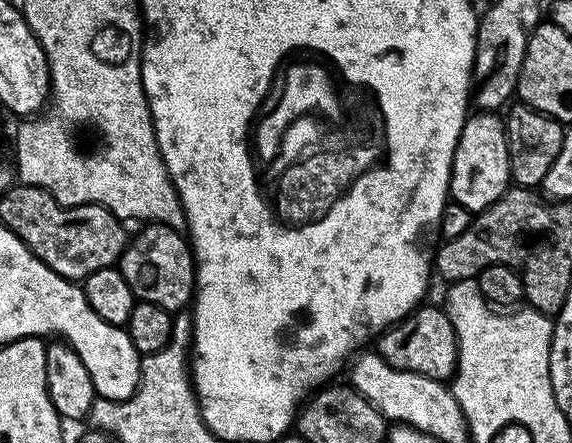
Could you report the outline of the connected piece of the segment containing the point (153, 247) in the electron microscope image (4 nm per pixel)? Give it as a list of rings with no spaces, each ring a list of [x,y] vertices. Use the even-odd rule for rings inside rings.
[[[151,222],[141,228],[144,229],[129,239],[124,253],[120,255],[118,267],[122,278],[130,282],[130,290],[136,295],[137,301],[145,300],[154,306],[162,306],[162,310],[173,314],[187,309],[194,300],[196,266],[185,233],[175,232],[165,224]]]

